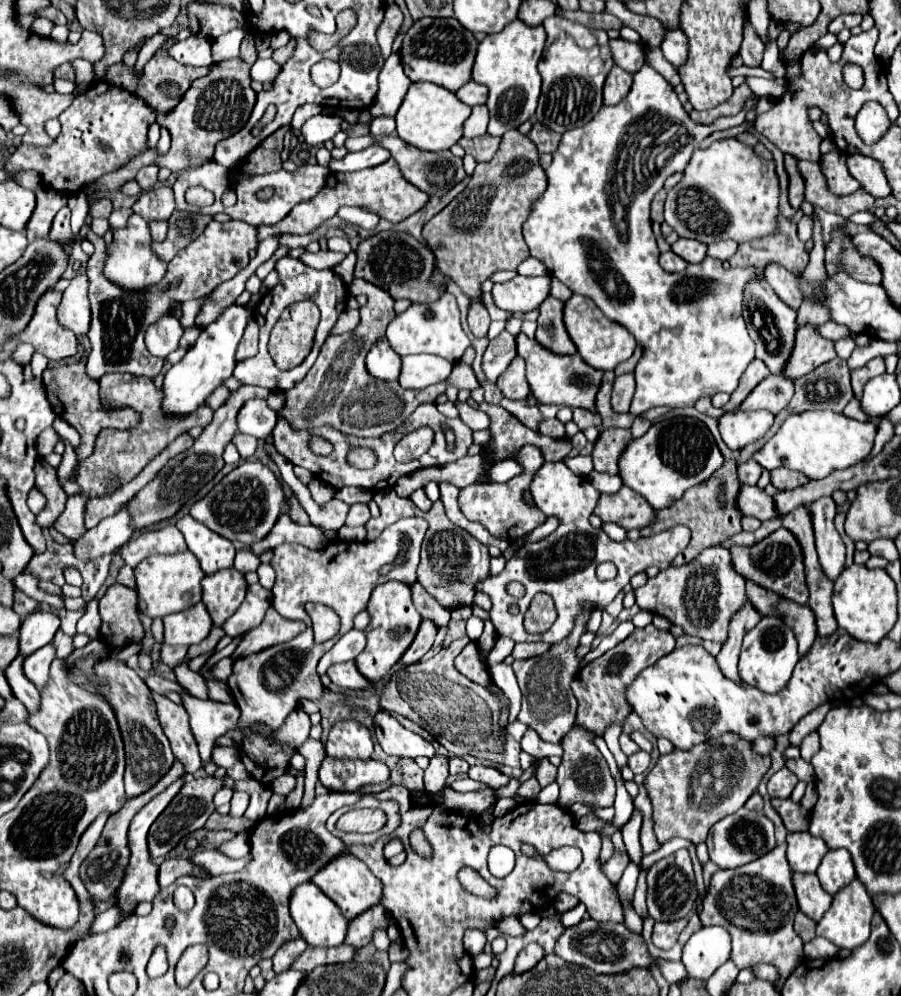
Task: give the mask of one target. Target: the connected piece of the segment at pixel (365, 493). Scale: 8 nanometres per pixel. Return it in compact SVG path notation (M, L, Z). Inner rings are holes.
M341 488L335 492L335 498L341 498L347 504L355 504L355 502L369 502L373 494L367 488Z

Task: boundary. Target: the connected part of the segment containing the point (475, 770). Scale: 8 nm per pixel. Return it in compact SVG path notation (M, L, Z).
M471 766L469 768L469 778L485 782L491 788L501 788L501 786L507 784L507 776L493 766Z

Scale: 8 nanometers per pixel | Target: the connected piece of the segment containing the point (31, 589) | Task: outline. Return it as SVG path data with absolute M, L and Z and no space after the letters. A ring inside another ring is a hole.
M19 574L19 576L13 580L13 584L15 584L19 590L27 592L31 598L35 598L35 600L39 600L39 602L49 602L53 608L55 608L55 606L59 606L57 598L55 598L53 594L41 592L41 590L37 588L37 582L39 582L37 578L33 578L33 576L27 576L27 574Z

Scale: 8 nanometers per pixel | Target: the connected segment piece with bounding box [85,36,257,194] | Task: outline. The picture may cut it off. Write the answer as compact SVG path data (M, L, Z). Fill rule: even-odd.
M253 36L243 38L239 58L215 64L207 76L197 78L191 84L191 88L185 92L185 96L183 96L181 104L175 108L175 112L171 112L167 116L157 114L157 122L171 132L171 150L165 156L157 156L155 150L149 150L147 154L131 160L131 164L127 164L125 168L101 176L93 184L89 184L85 188L85 192L87 194L117 192L125 182L135 180L135 174L141 166L147 166L153 162L159 164L159 168L169 168L171 172L179 172L179 170L185 170L191 166L201 166L201 164L211 162L215 144L225 140L227 136L233 136L235 132L239 132L239 128L243 128L251 116L251 110L257 100L255 100L255 92L251 88L249 70L255 60L257 60L257 52L255 52L255 44L253 44Z

